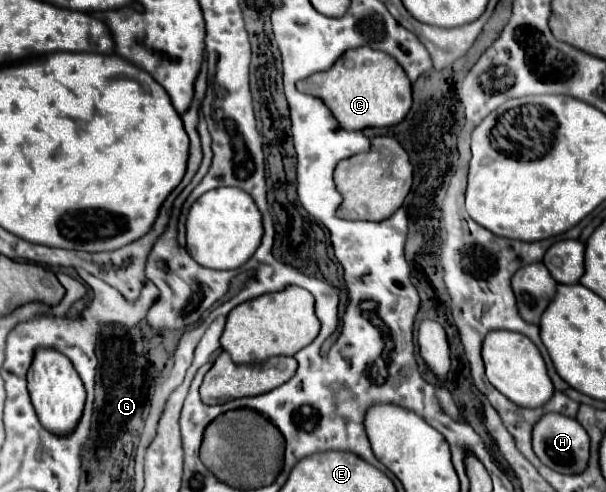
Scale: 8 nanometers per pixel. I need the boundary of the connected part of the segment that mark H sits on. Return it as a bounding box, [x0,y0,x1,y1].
[532,413,590,475]

